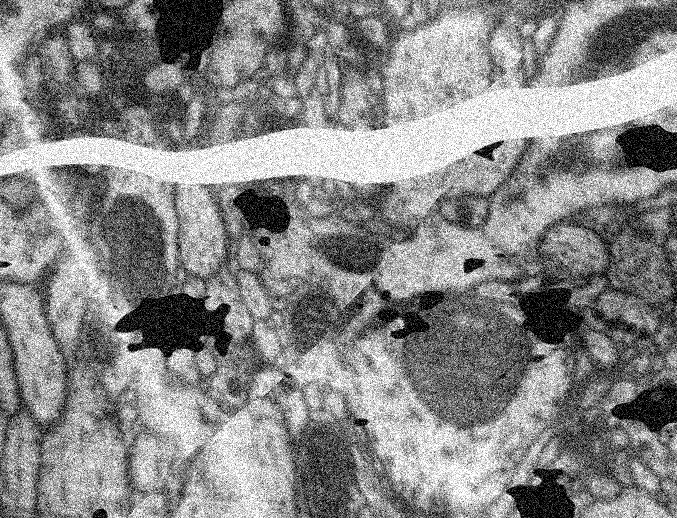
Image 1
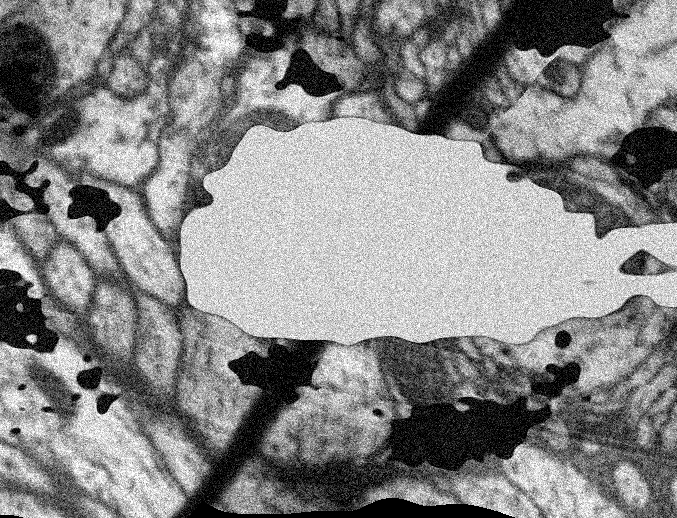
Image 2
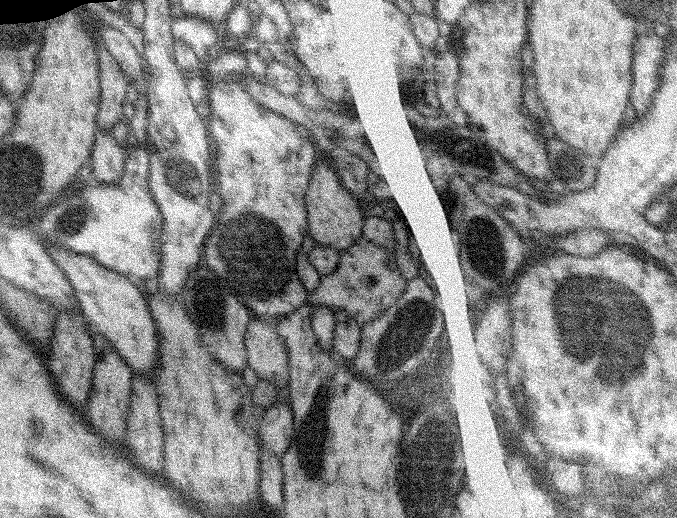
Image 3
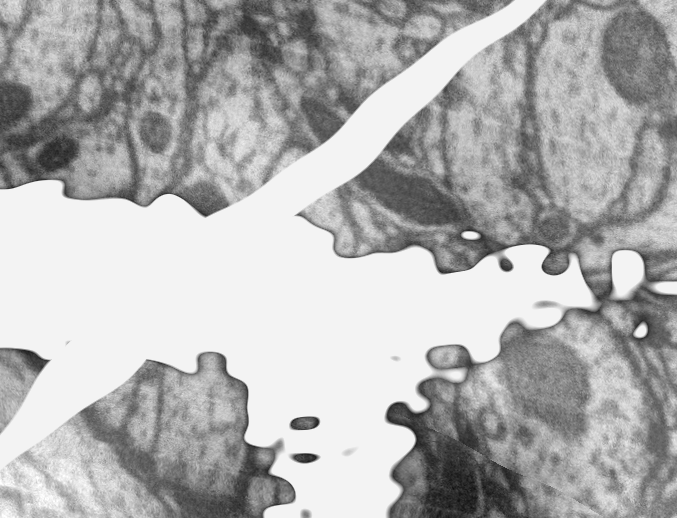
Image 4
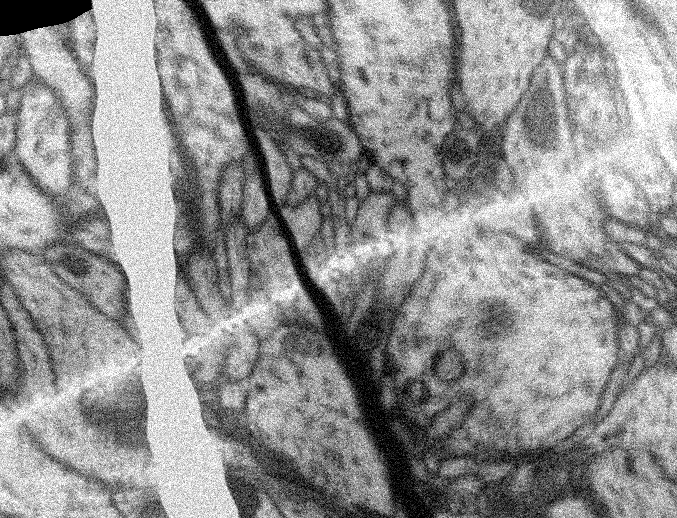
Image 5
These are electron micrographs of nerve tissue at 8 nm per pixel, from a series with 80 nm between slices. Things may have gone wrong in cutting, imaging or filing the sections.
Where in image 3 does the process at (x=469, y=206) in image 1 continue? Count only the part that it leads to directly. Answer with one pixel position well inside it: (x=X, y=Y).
(x=576, y=170)

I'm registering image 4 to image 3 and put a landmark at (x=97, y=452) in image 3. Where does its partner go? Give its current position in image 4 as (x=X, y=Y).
(x=90, y=453)

